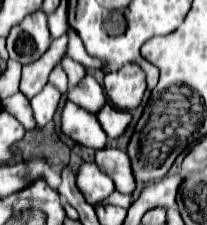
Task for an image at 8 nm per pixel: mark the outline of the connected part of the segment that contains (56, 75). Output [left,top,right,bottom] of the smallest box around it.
[50,66,68,94]

